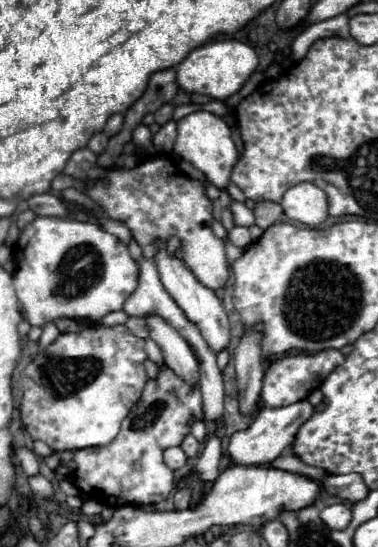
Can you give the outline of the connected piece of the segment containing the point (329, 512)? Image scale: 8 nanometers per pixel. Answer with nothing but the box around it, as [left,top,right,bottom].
[320,503,352,529]

